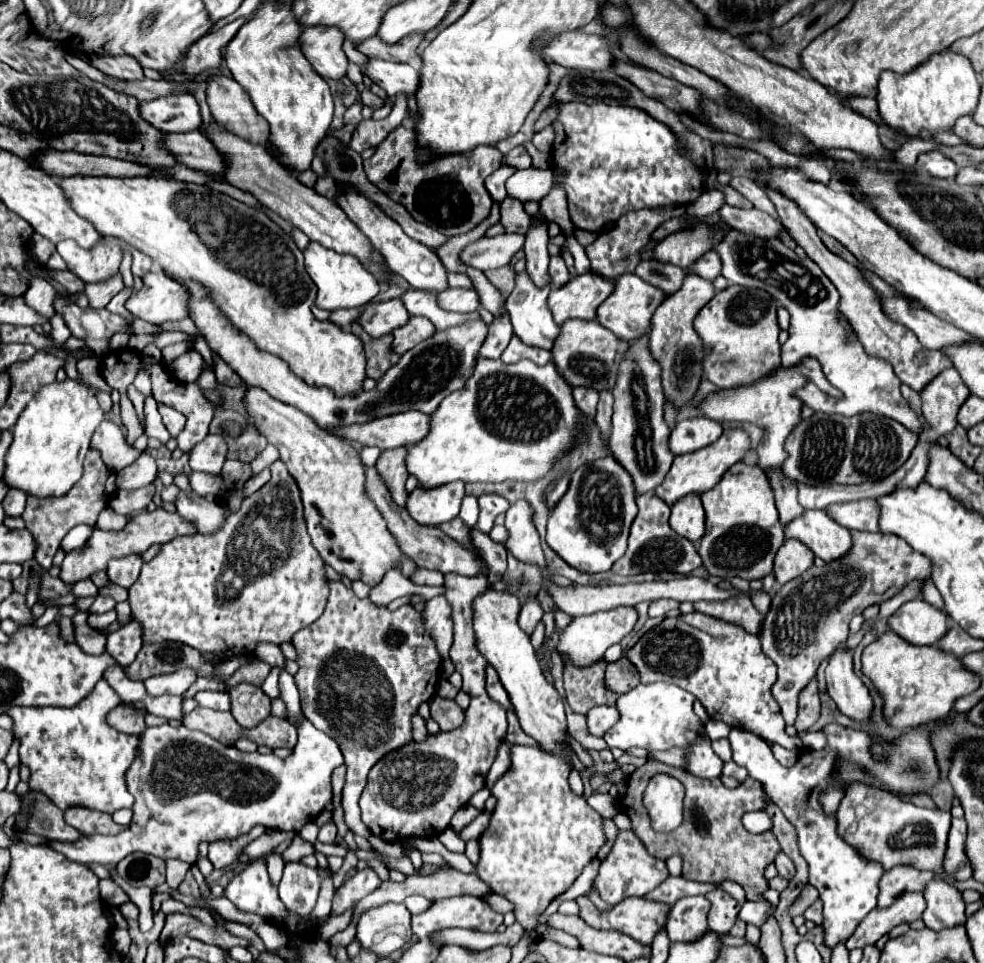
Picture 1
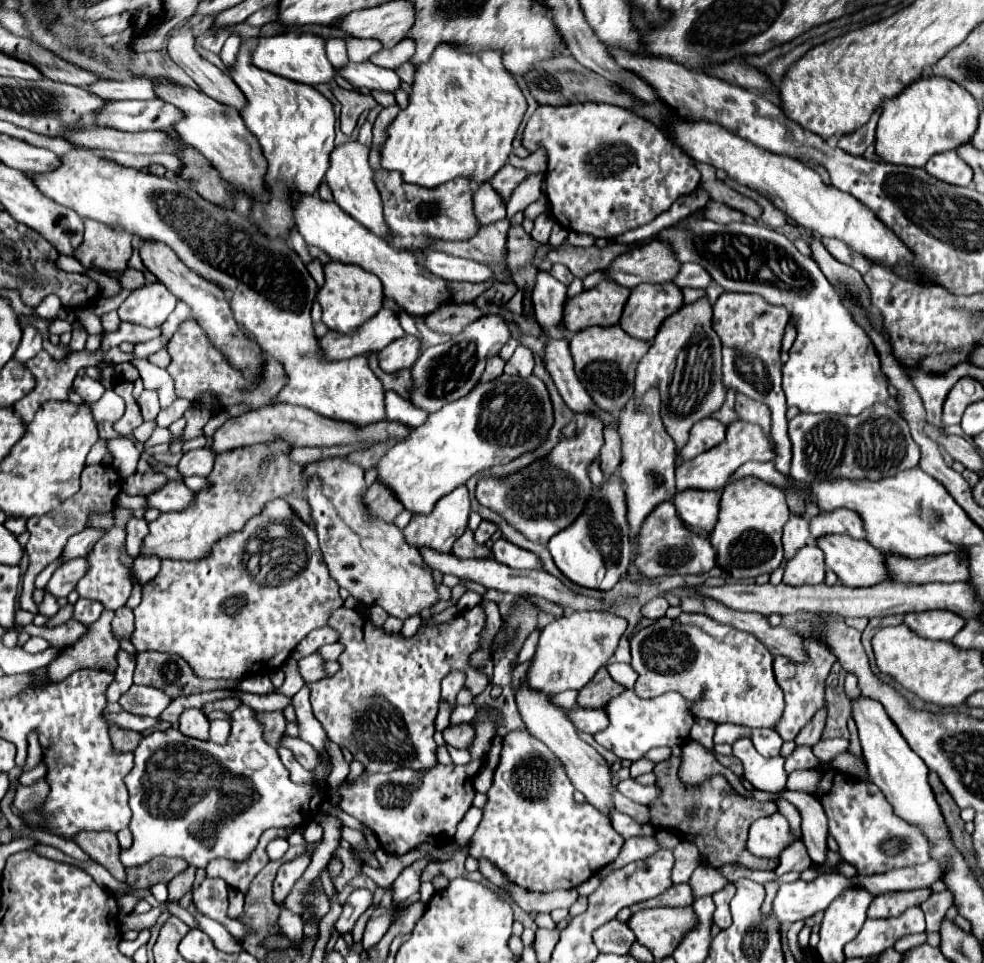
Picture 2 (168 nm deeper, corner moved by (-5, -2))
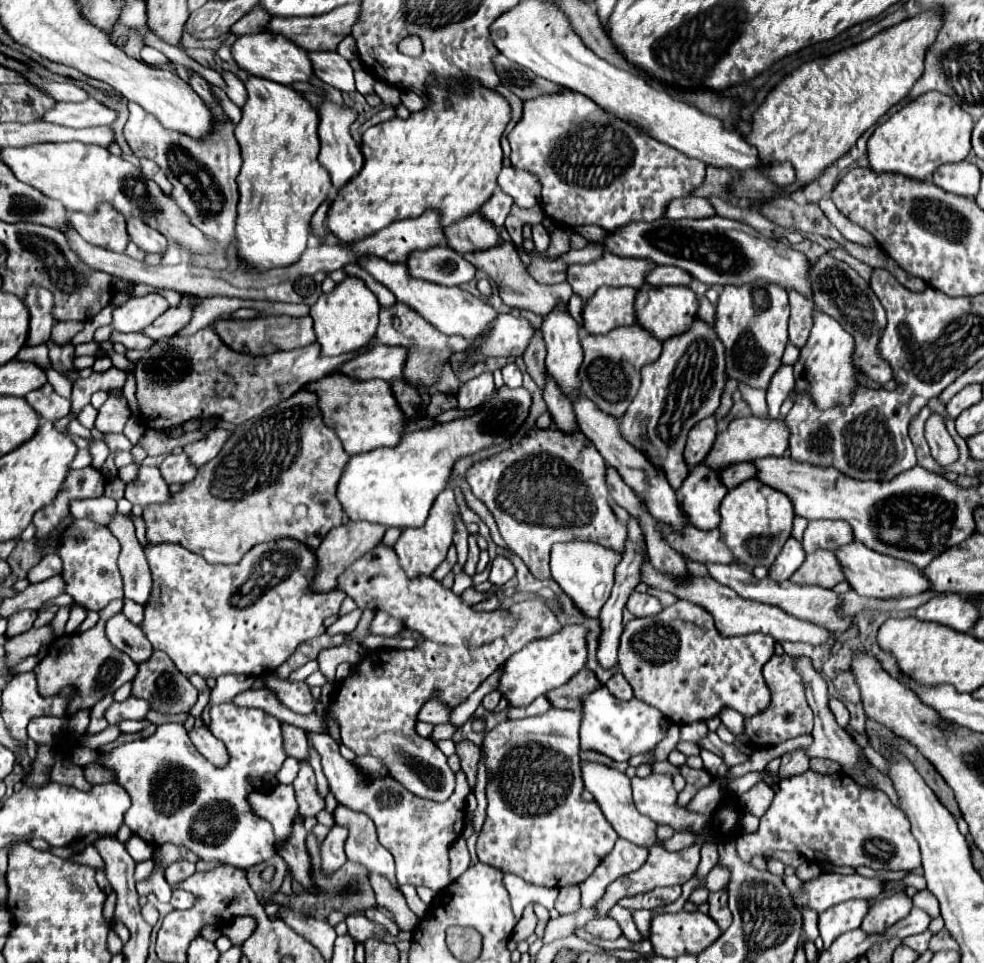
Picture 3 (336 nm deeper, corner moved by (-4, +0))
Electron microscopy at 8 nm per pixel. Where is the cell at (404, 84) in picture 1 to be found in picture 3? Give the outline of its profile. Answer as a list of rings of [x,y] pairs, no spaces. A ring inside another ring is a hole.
[[[310,53],[314,73],[328,85],[340,91],[354,91],[354,71],[350,63],[338,53]]]

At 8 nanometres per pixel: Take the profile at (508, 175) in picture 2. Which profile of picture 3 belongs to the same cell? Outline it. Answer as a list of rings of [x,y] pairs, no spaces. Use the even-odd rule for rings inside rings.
[[[496,189],[494,195],[490,197],[490,201],[486,201],[486,205],[482,205],[480,213],[482,213],[486,219],[494,221],[494,223],[500,227],[500,225],[504,223],[504,219],[508,217],[512,205],[514,205],[514,199],[512,199],[510,195],[506,195],[502,189]]]

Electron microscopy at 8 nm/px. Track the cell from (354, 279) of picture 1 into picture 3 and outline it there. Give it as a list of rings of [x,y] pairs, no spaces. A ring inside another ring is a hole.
[[[348,275],[344,281],[336,283],[328,295],[318,297],[318,301],[310,307],[310,315],[314,319],[316,341],[322,347],[322,355],[342,355],[368,345],[376,335],[378,311],[380,305],[376,295],[354,275]]]

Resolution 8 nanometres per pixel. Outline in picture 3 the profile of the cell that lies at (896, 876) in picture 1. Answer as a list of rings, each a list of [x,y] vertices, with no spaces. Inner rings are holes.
[[[898,891],[886,899],[876,901],[870,907],[870,913],[862,921],[862,929],[866,933],[880,933],[892,923],[904,919],[912,909],[912,897],[906,895],[906,891]]]

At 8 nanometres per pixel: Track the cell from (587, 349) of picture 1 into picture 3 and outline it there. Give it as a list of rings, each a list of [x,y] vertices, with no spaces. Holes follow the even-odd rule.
[[[640,325],[618,327],[606,335],[584,335],[580,343],[584,349],[582,369],[578,369],[582,395],[592,399],[604,413],[622,417],[640,387],[640,369],[658,359],[662,343],[646,333]]]

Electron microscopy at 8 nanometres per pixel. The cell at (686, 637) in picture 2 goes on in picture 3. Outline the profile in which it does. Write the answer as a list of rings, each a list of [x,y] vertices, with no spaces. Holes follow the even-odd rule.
[[[680,599],[672,607],[666,607],[658,617],[632,619],[620,637],[618,659],[620,669],[634,689],[634,697],[660,709],[672,723],[686,725],[694,721],[706,721],[718,717],[724,707],[730,707],[744,717],[754,717],[770,705],[770,689],[766,689],[762,667],[774,655],[774,637],[764,633],[750,633],[742,637],[722,637],[714,625],[714,619],[706,609],[692,601]]]

